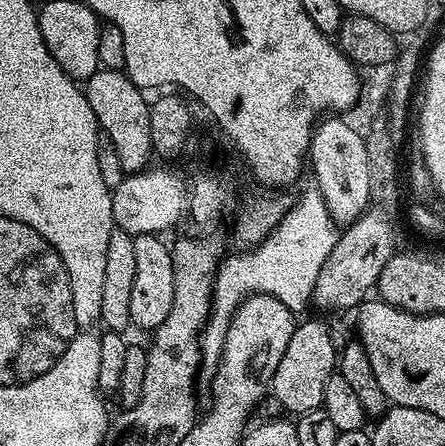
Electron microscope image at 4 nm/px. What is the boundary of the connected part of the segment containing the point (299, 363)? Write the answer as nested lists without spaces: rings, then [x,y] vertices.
[[[321,319],[298,322],[279,367],[275,369],[271,395],[278,398],[283,411],[293,417],[318,410],[323,401],[323,389],[327,389],[327,381],[335,374],[338,363],[339,347],[333,344],[328,325]]]

